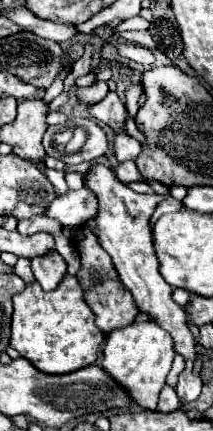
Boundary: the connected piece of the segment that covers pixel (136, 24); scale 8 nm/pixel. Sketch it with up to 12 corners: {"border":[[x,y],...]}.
{"border":[[141,16],[121,22],[117,31],[148,30],[150,22]]}

